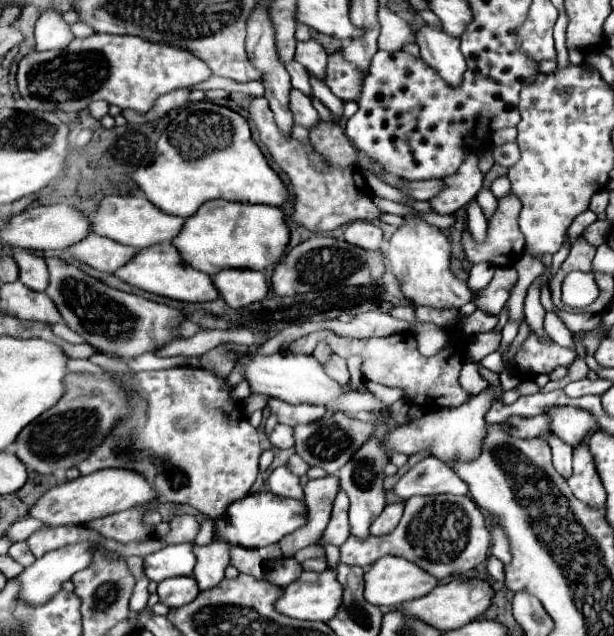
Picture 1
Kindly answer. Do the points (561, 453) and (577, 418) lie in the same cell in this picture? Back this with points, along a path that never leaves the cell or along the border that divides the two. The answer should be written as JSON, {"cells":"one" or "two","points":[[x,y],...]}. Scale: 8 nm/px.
{"cells":"two","points":[[551,432],[557,433],[559,438],[562,438],[567,444],[570,444],[572,445],[572,447],[575,447]]}

